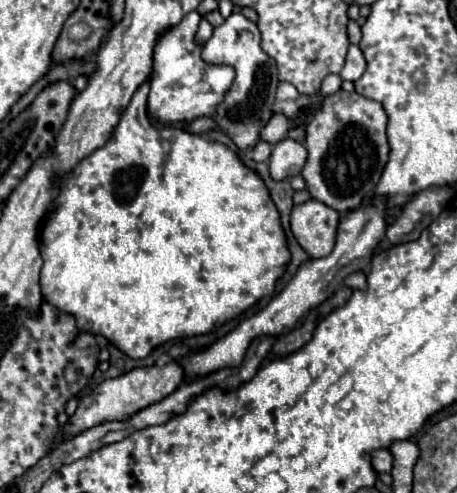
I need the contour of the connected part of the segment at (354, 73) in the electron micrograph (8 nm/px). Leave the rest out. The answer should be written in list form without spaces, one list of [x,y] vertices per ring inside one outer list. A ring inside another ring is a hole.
[[[352,44],[348,54],[346,54],[346,62],[344,62],[344,68],[340,70],[340,78],[342,80],[350,80],[350,82],[356,82],[362,74],[364,74],[364,68],[366,68],[366,60],[364,60],[364,54],[362,50]]]

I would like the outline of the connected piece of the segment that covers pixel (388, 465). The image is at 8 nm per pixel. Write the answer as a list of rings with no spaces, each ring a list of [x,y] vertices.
[[[386,448],[372,452],[372,466],[376,472],[390,472],[392,470],[392,454]]]

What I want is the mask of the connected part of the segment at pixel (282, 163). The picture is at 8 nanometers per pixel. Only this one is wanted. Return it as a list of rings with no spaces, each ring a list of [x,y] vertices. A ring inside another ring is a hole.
[[[284,138],[272,148],[270,156],[270,178],[272,180],[288,180],[296,174],[300,174],[304,162],[306,162],[306,148],[302,142],[296,142],[292,138]]]

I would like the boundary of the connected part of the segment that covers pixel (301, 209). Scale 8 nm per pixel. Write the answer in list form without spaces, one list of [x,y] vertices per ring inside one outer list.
[[[308,200],[306,204],[294,206],[290,226],[296,242],[308,252],[308,256],[322,258],[334,248],[338,220],[340,216],[336,210],[318,200]]]

